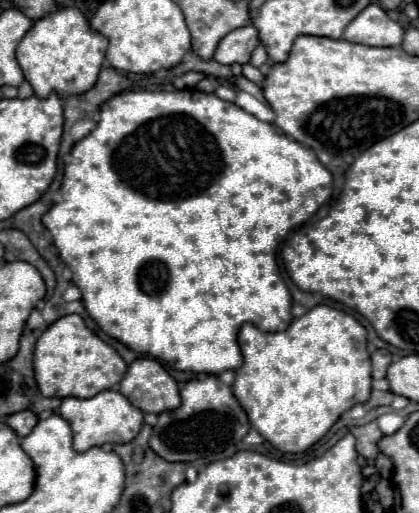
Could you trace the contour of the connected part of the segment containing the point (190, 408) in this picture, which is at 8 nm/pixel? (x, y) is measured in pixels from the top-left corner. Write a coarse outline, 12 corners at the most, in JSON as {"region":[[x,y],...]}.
{"region":[[218,376],[190,380],[158,414],[150,448],[194,462],[250,430]]}

